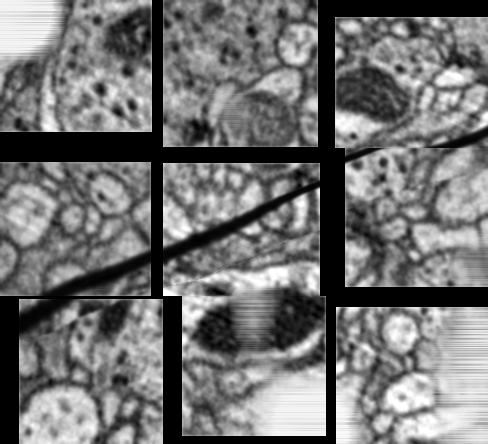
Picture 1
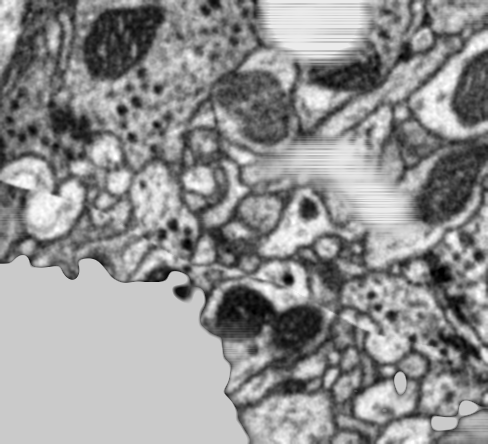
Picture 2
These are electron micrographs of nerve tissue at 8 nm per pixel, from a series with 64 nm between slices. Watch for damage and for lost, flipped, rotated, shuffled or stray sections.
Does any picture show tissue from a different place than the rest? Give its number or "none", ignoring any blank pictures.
none

